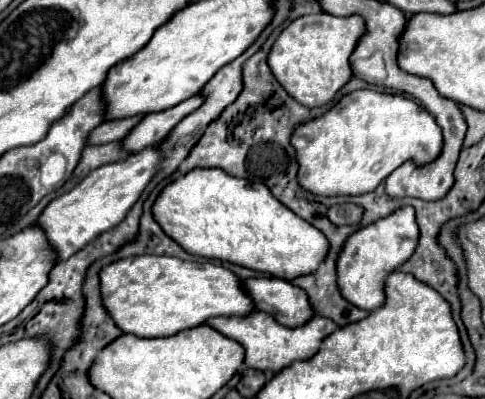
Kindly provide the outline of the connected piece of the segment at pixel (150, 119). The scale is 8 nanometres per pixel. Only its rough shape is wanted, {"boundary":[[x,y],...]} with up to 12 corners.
{"boundary":[[205,96],[147,114],[123,140],[129,152],[163,140]]}

